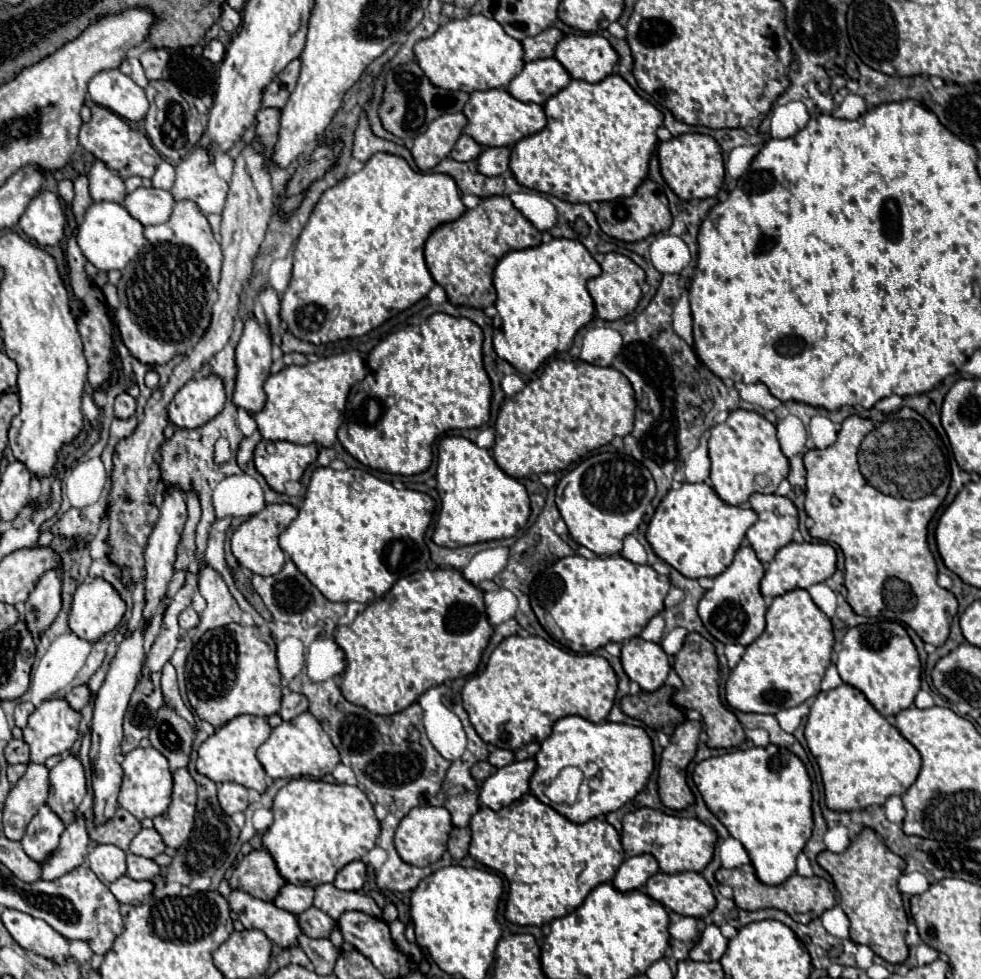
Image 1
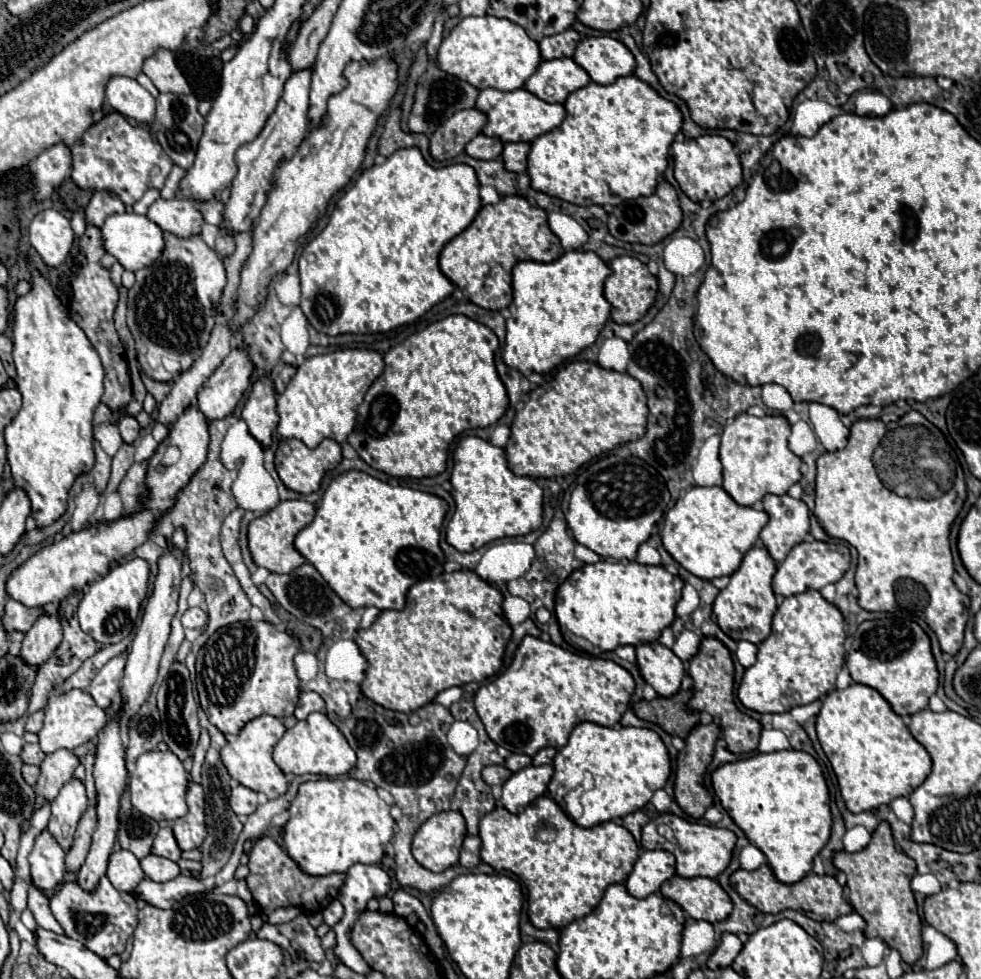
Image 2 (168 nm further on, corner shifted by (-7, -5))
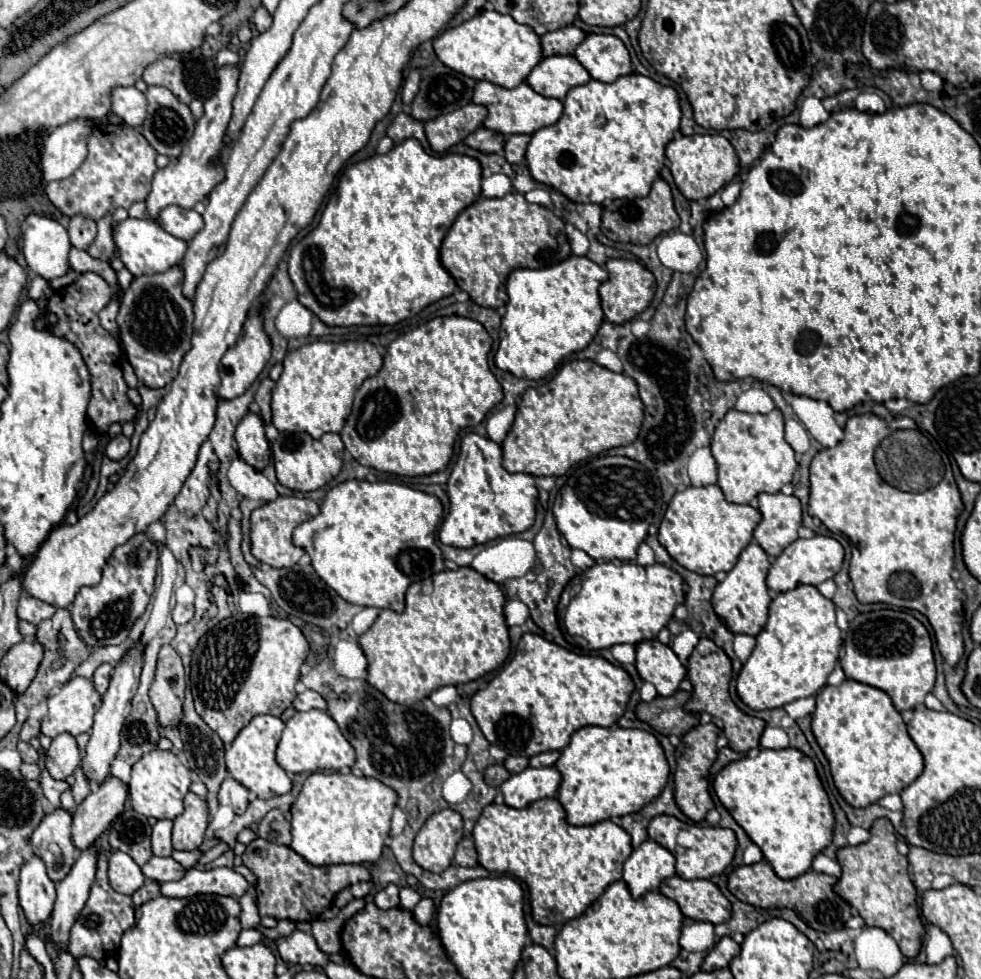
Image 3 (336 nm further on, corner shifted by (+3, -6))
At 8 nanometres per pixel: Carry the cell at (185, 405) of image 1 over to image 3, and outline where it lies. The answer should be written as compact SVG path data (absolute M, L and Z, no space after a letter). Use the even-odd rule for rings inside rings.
M254 306L248 314L248 320L244 322L242 334L238 338L238 342L224 354L222 362L220 362L220 386L218 386L218 400L232 400L236 396L242 396L246 392L246 388L258 378L260 370L266 366L268 358L270 358L270 350L272 346L268 346L268 334L264 334L264 330L260 330L260 318L256 318L256 310L258 306Z

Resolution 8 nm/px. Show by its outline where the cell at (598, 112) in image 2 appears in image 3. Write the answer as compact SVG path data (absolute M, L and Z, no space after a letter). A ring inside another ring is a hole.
M626 74L612 84L590 80L588 84L572 88L564 98L564 112L552 126L540 128L532 134L526 148L526 164L532 178L540 184L552 186L572 202L602 204L616 198L642 198L648 194L652 182L664 166L664 148L678 132L680 102L670 86L662 86L648 76Z

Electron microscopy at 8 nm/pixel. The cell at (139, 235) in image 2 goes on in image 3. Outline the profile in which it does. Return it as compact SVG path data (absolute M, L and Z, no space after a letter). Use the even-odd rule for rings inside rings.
M126 218L124 222L120 222L118 226L112 228L112 238L114 238L114 246L118 248L120 260L124 262L124 266L134 274L156 274L156 272L164 272L174 264L180 264L180 260L184 258L186 252L186 242L168 234L166 230L162 230L154 220L150 218Z

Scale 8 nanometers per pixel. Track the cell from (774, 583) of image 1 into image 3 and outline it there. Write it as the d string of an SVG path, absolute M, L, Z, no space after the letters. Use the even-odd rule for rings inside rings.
M812 536L810 540L798 538L790 546L786 546L784 552L772 562L766 576L766 584L774 592L788 592L800 584L818 586L820 582L834 578L836 572L842 568L842 562L844 562L844 548L838 540L830 536Z

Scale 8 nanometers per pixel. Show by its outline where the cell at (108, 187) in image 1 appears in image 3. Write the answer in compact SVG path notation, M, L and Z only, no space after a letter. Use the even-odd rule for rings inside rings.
M76 214L76 216L70 218L68 234L70 234L72 246L82 248L82 250L88 250L88 246L96 238L96 222L90 220L90 218L84 218L82 214Z

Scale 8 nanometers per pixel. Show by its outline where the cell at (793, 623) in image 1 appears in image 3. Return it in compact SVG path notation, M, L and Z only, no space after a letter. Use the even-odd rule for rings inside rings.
M798 586L780 592L770 602L770 614L764 630L756 636L756 646L744 662L736 690L750 710L782 708L798 698L818 694L826 686L828 674L834 670L840 654L840 630L836 626L836 606L824 598L814 586Z

